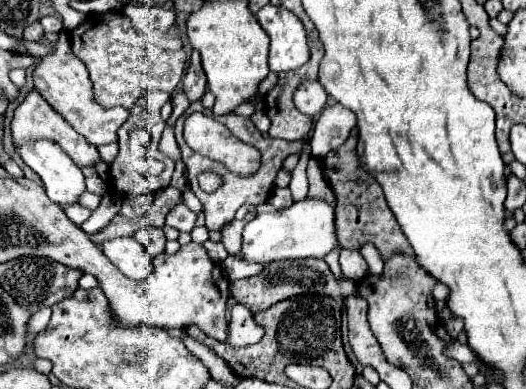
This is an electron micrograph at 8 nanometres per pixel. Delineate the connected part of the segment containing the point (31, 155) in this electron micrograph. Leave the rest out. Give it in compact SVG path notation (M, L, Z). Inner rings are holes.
M32 141L24 147L18 147L20 157L30 169L34 169L50 201L60 207L78 203L80 195L86 191L84 175L80 167L52 141Z

